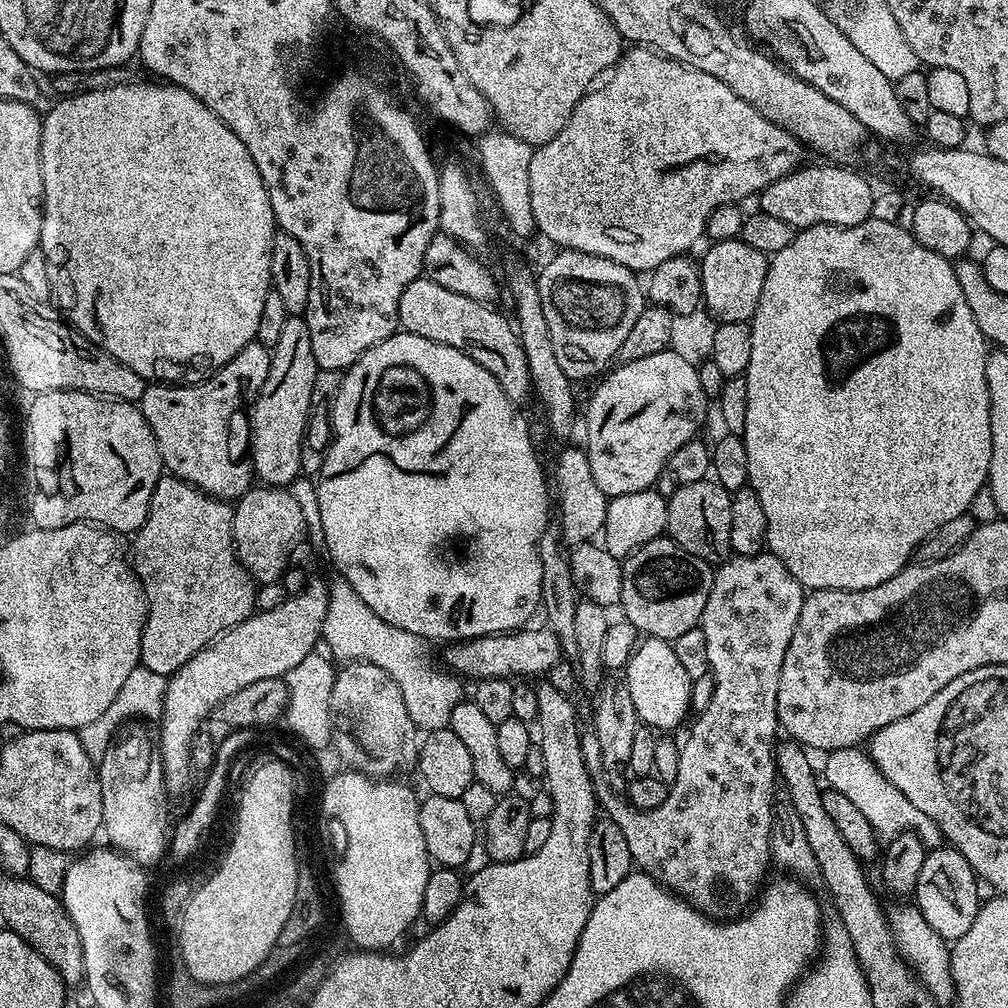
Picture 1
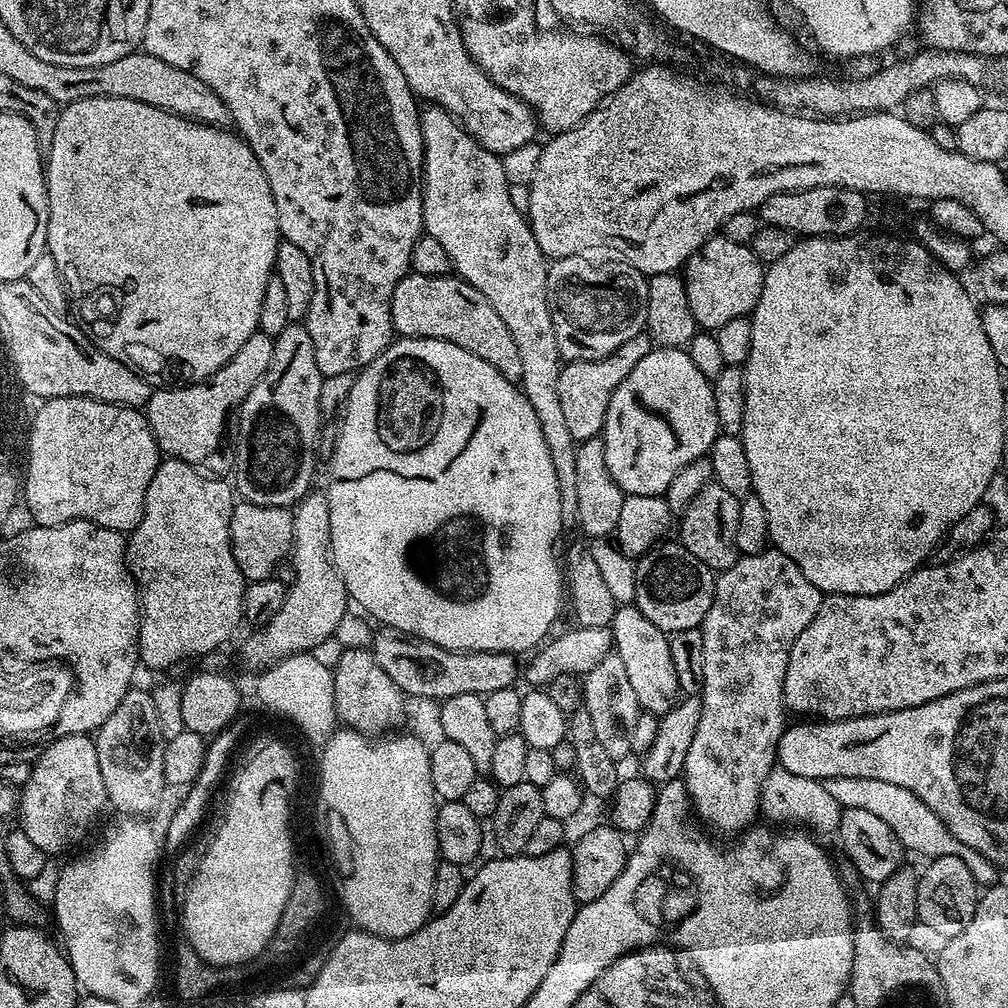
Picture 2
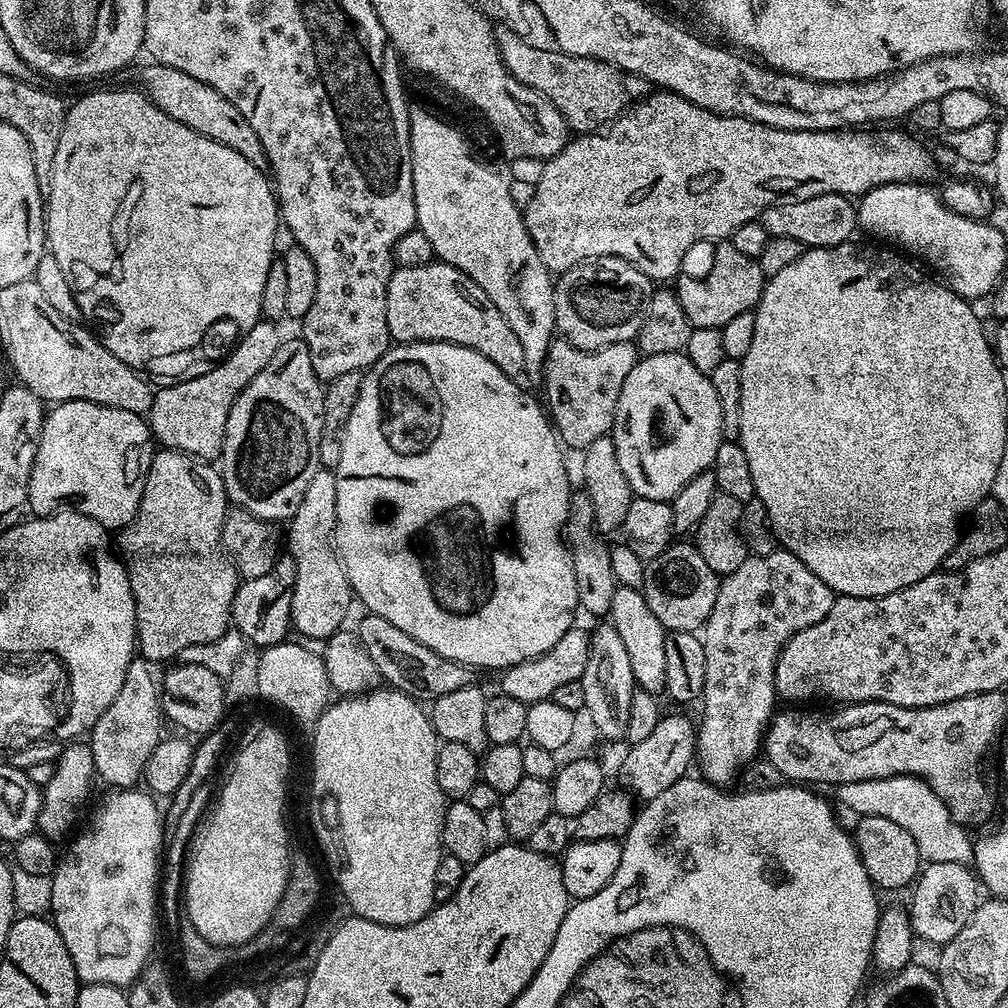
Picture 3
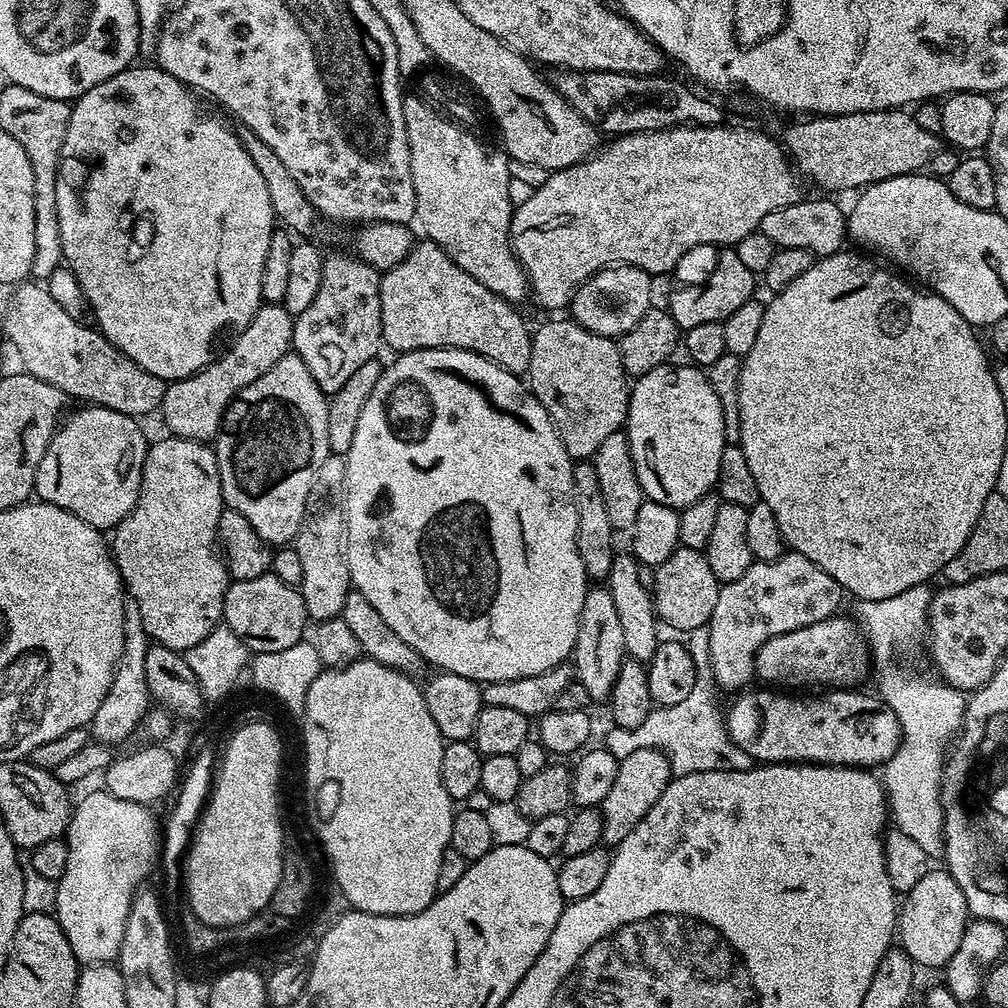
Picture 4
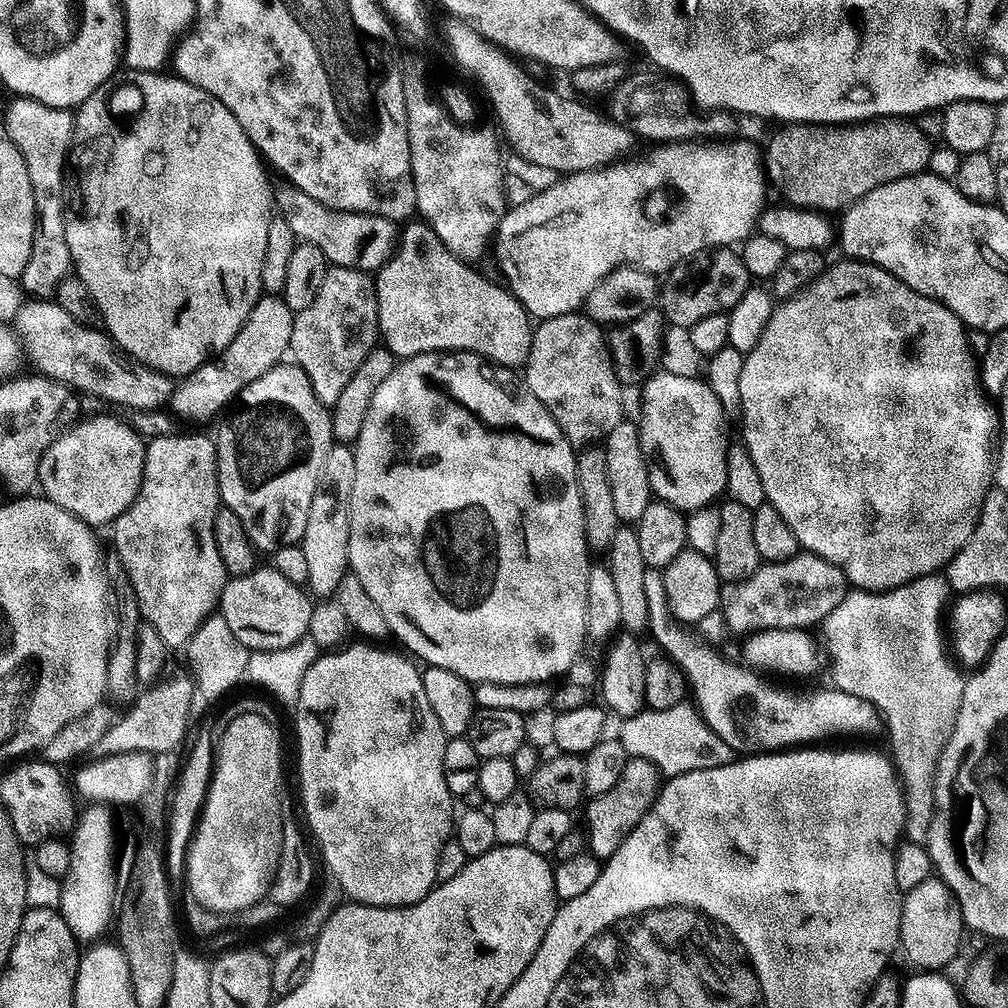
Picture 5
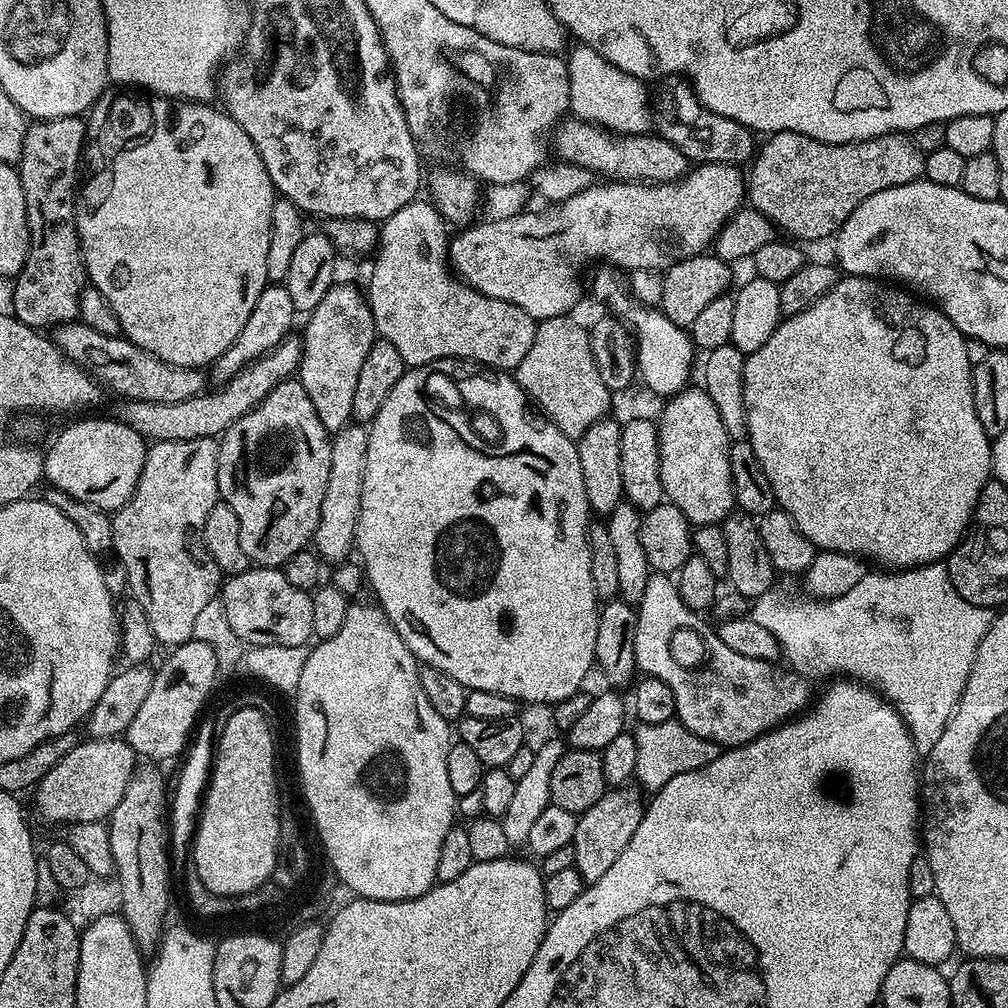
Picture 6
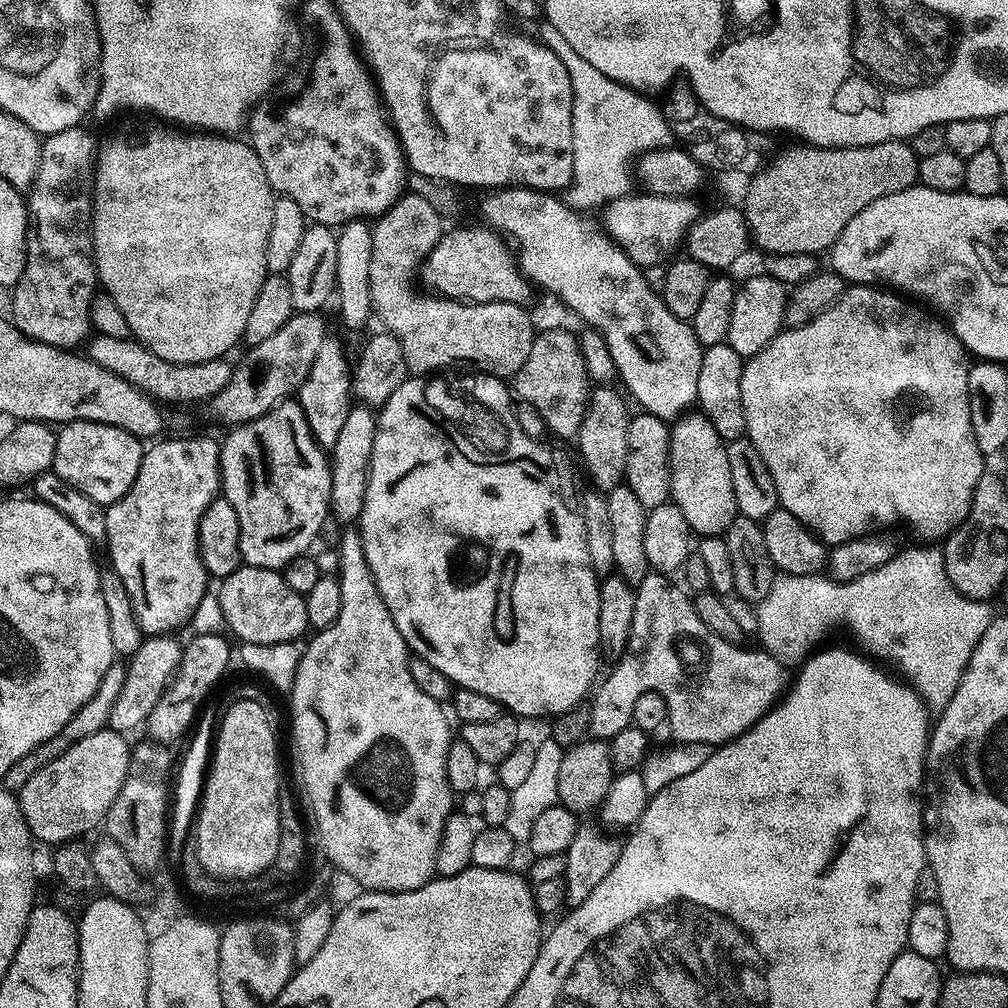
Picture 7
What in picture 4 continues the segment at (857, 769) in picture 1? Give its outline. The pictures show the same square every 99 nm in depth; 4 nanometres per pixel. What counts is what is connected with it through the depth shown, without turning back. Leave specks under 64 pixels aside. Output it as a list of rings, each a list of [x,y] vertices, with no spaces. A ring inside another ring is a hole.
[[[884,668],[880,672],[878,696],[885,704],[898,706],[901,721],[916,720],[916,736],[901,739],[896,753],[883,765],[886,807],[902,834],[910,834],[928,857],[939,857],[944,850],[944,802],[940,798],[944,761],[954,733],[964,722],[965,693],[939,679],[931,680],[904,668]]]

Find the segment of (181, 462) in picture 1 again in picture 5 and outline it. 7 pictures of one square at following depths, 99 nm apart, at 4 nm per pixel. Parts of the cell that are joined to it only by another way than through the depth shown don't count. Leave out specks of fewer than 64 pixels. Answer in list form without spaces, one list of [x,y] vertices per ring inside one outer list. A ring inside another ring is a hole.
[[[261,295],[254,310],[250,310],[247,322],[238,330],[234,342],[230,342],[226,351],[213,356],[198,370],[179,381],[172,392],[171,411],[198,420],[216,415],[231,400],[235,401],[241,390],[254,382],[254,378],[262,378],[266,370],[281,363],[289,355],[293,334],[294,314],[290,306],[286,306],[286,302],[279,295]]]

